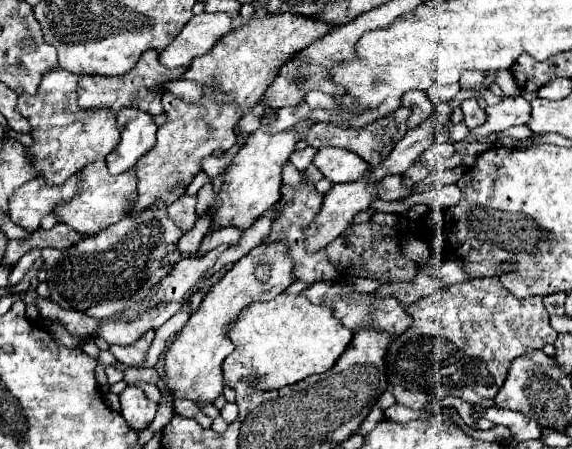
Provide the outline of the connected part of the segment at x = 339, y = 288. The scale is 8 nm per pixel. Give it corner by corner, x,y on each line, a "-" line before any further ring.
313,283
309,289
305,289
301,295
305,295
309,301
313,303
325,303
333,309
335,317
349,329
357,331
365,325
373,325
377,329
383,329
391,335
401,335
405,333
405,329
411,325
411,317
407,313
407,305
399,305
399,301
395,301
395,297
377,297
375,293
359,293
355,291
353,285
347,283

